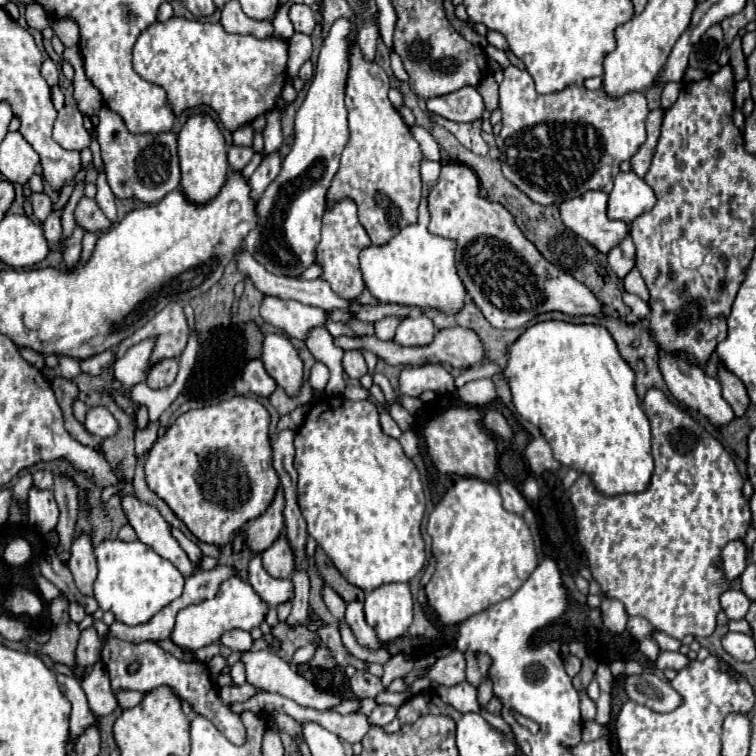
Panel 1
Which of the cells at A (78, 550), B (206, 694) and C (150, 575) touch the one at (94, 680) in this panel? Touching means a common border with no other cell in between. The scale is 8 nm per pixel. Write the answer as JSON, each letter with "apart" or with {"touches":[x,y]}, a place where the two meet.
{"A":"apart","B":{"touches":[107,673]},"C":"apart"}

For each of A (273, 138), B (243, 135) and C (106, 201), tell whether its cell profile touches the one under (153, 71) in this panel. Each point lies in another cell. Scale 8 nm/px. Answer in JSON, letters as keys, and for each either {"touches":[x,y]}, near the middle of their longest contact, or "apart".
{"A":{"touches":[269,110]},"B":{"touches":[241,125]},"C":"apart"}

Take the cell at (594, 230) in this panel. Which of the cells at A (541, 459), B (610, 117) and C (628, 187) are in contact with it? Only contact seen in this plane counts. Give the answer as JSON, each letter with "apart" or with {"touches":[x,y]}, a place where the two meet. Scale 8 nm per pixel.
{"A":"apart","B":{"touches":[583,193]},"C":{"touches":[612,218]}}

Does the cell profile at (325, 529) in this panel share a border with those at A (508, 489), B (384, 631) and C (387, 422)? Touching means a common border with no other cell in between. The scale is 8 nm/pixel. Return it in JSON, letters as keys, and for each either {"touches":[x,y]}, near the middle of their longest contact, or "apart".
{"A":"apart","B":{"touches":[386,584]},"C":{"touches":[383,429]}}

